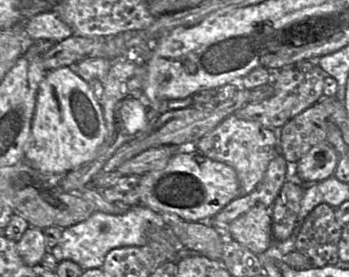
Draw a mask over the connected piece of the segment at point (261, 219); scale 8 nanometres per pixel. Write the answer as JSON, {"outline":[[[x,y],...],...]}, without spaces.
{"outline":[[[253,207],[229,224],[231,237],[254,254],[263,253],[272,243],[270,209]]]}

